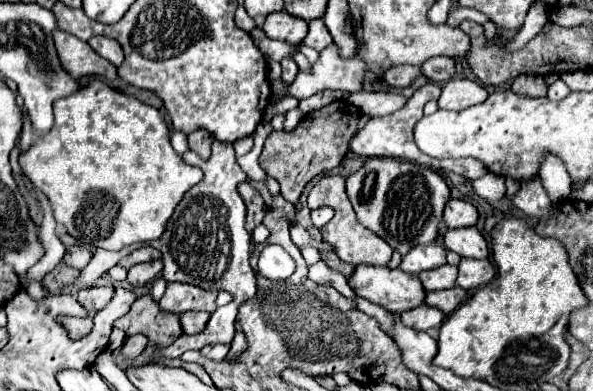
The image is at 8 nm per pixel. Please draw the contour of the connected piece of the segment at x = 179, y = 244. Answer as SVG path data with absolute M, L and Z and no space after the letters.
M213 141L213 153L209 159L202 160L196 153L188 150L182 155L182 159L189 165L198 166L203 171L203 181L189 189L183 197L183 201L177 205L165 233L161 239L148 243L135 243L121 249L121 251L103 251L97 249L91 263L81 271L81 277L71 287L63 289L63 293L75 293L77 289L89 287L91 281L99 279L107 269L115 267L119 259L129 255L133 249L144 245L150 245L163 253L163 279L165 281L179 281L179 283L191 283L199 285L203 289L221 289L235 295L231 307L221 307L221 313L213 313L207 329L199 335L181 335L175 339L175 343L167 349L159 347L147 347L145 355L151 355L159 351L165 357L181 357L185 351L199 351L205 345L215 343L231 343L235 337L235 317L237 309L243 301L251 299L257 291L257 275L249 265L251 257L251 233L245 229L245 203L237 193L237 185L245 181L245 173L235 161L235 151L231 143Z

